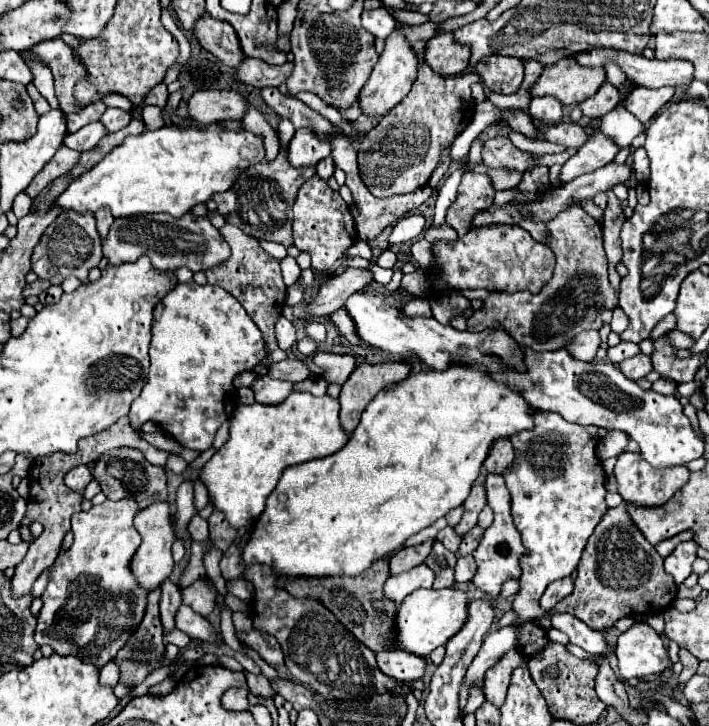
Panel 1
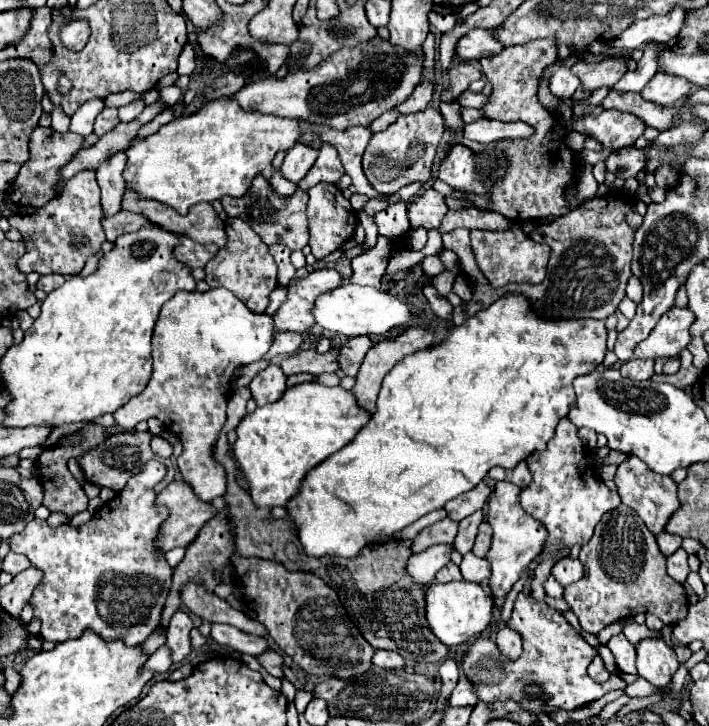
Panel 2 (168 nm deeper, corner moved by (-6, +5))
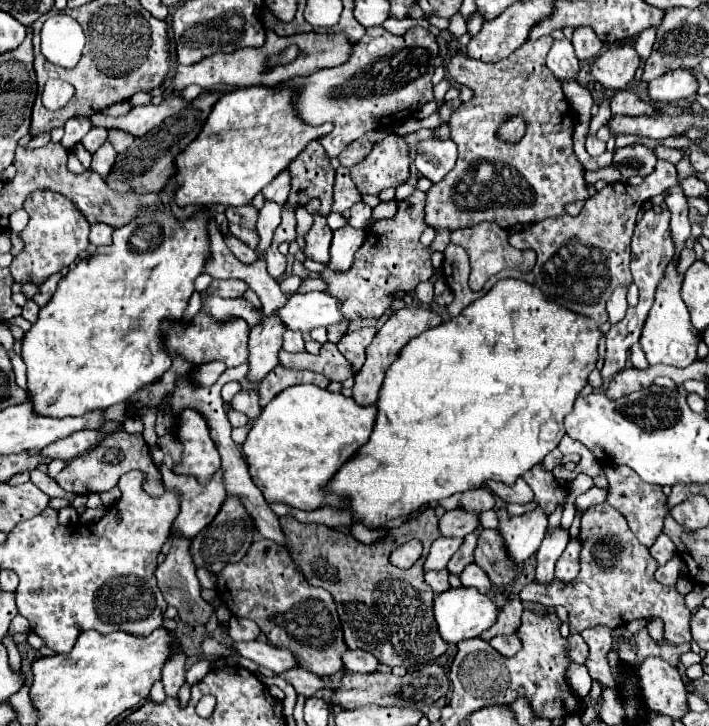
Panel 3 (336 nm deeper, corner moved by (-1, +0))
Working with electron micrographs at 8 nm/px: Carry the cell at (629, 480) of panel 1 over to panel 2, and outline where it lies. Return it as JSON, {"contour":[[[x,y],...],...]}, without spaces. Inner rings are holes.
{"contour":[[[628,457],[626,461],[622,461],[618,465],[614,483],[616,483],[616,491],[622,499],[622,503],[632,507],[638,513],[638,517],[646,523],[650,533],[654,533],[654,535],[662,533],[668,519],[674,515],[674,511],[680,509],[680,501],[676,497],[676,483],[668,475],[652,473],[638,457]]]}

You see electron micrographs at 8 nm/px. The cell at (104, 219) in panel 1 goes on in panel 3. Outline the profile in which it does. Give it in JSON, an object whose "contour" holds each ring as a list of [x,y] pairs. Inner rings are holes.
{"contour":[[[107,140],[95,154],[92,155],[91,170],[95,170],[101,178],[107,178],[107,174],[111,174],[111,166],[115,164],[117,152],[113,148],[113,144]]]}

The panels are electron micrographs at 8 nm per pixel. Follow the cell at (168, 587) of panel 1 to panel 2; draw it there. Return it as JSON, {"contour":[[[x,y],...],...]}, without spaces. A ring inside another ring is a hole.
{"contour":[[[176,611],[174,617],[170,619],[166,647],[170,649],[170,657],[172,657],[174,665],[184,661],[192,653],[192,645],[190,645],[192,627],[194,627],[194,623],[184,611]]]}

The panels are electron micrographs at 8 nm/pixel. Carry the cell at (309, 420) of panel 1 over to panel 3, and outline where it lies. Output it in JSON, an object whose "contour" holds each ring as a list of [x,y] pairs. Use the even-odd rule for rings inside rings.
{"contour":[[[299,384],[283,390],[263,408],[261,416],[251,422],[247,440],[241,446],[255,486],[263,492],[269,504],[281,502],[299,510],[315,510],[319,506],[339,508],[341,500],[335,494],[321,492],[321,486],[327,484],[327,480],[331,480],[331,476],[339,470],[339,466],[347,462],[357,452],[357,448],[369,440],[375,414],[377,414],[375,406],[367,408],[357,406],[353,398],[333,394],[313,384]]]}

